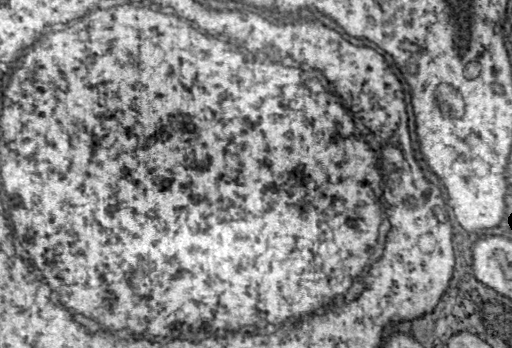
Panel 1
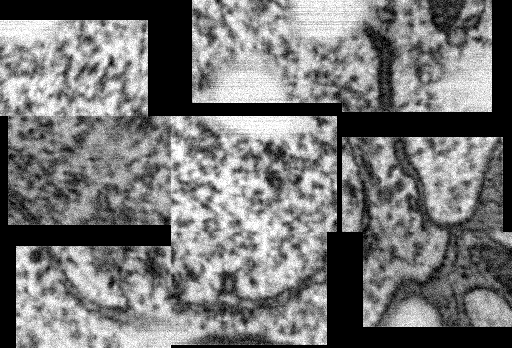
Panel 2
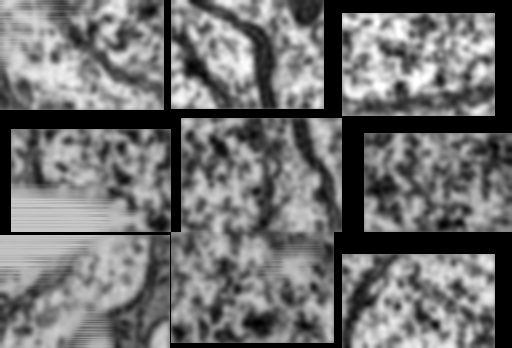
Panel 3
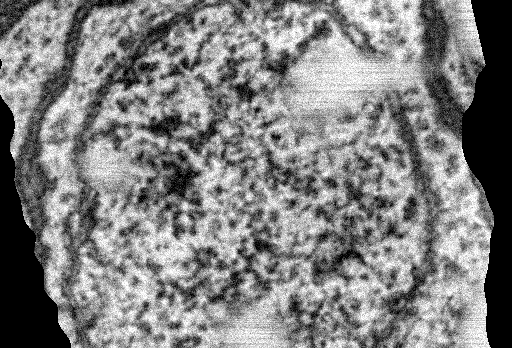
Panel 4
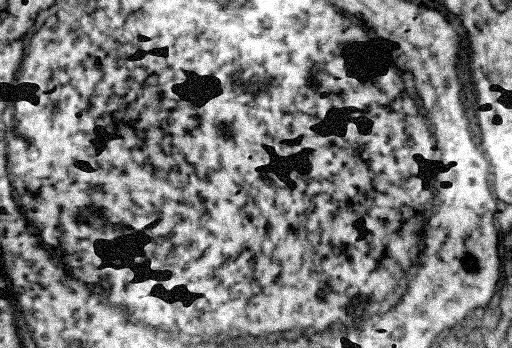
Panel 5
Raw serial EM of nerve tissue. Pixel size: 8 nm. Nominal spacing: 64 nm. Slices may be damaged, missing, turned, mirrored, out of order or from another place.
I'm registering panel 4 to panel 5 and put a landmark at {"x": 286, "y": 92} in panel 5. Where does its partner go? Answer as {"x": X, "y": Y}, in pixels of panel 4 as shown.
{"x": 176, "y": 148}

